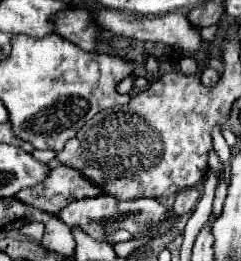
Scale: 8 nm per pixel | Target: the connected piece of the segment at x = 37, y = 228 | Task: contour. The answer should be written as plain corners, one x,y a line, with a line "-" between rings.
29,222
25,228
21,228
21,232
27,236
27,238
33,238
33,240
41,240
41,236
43,236
43,224
39,224
39,222

